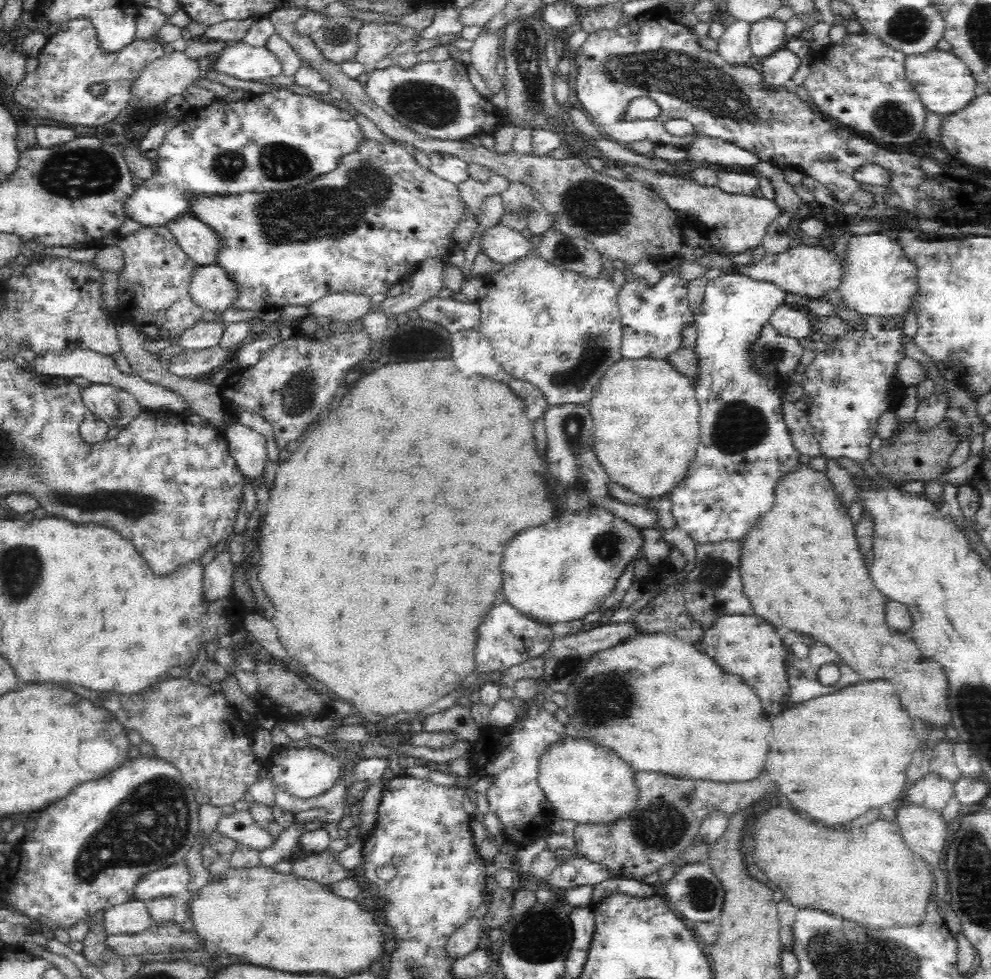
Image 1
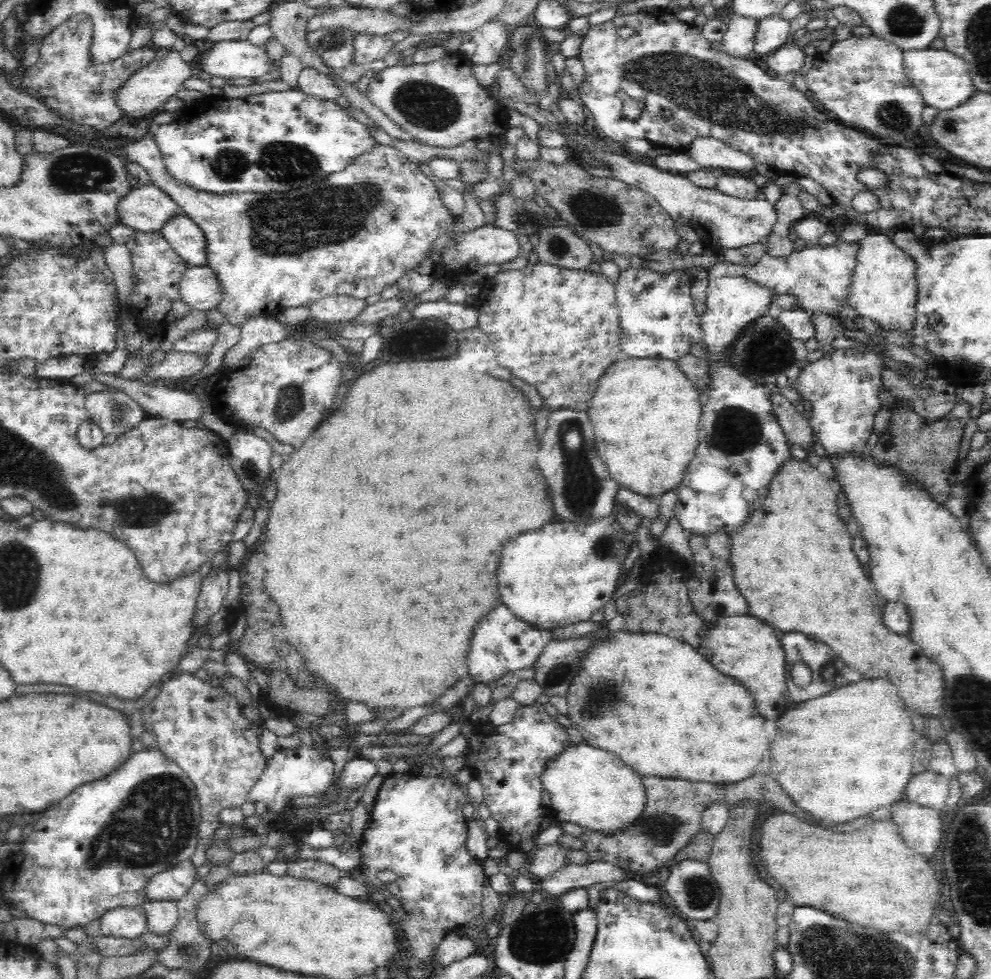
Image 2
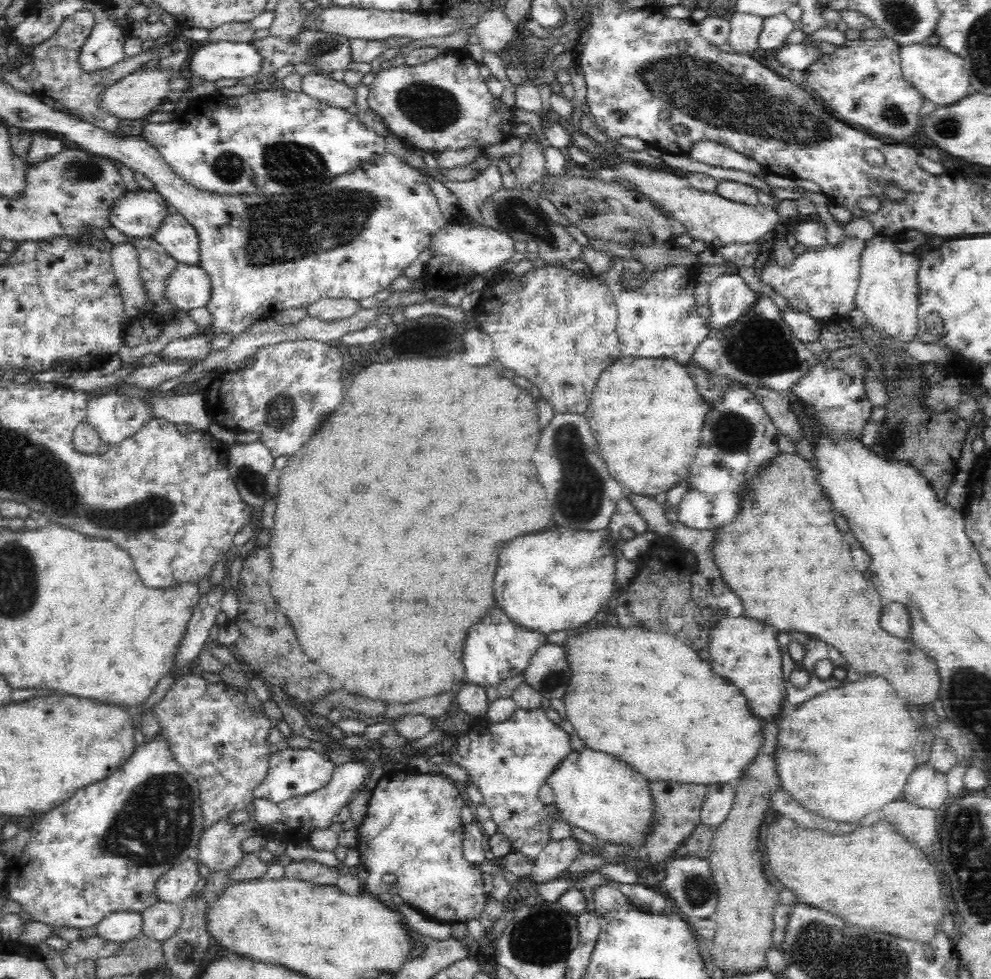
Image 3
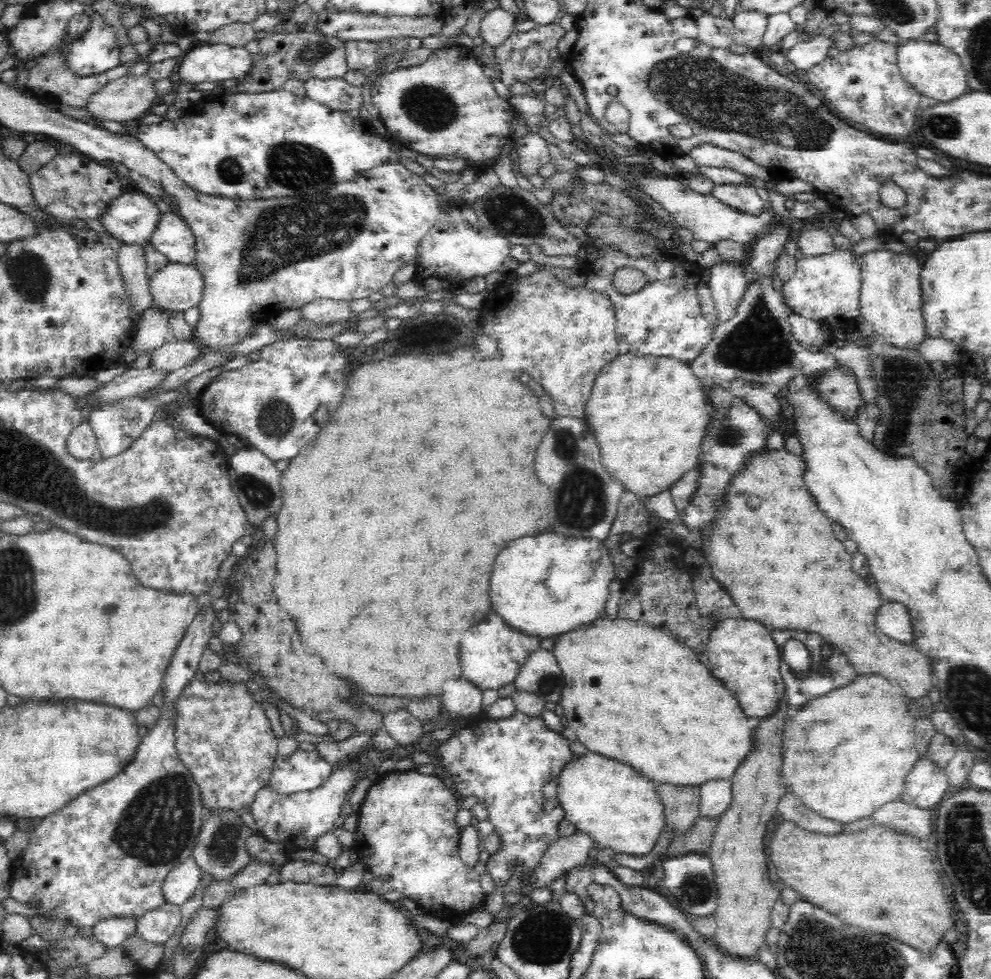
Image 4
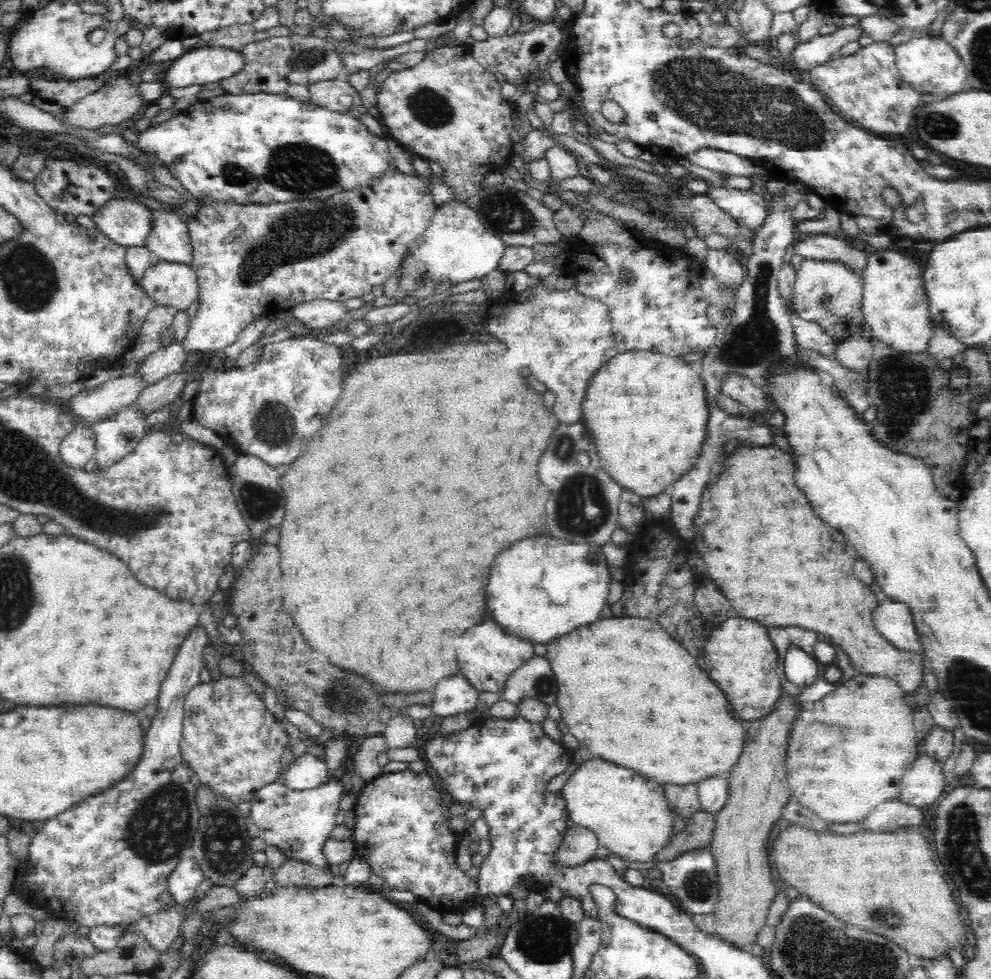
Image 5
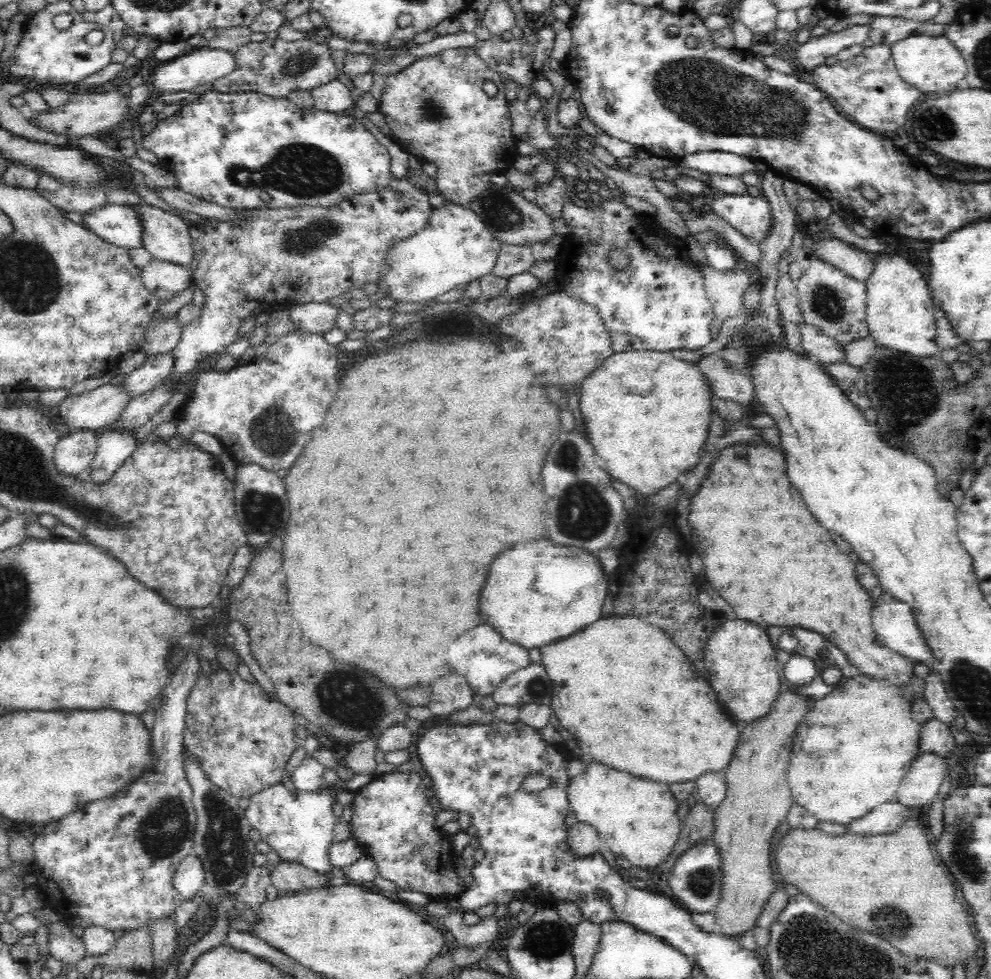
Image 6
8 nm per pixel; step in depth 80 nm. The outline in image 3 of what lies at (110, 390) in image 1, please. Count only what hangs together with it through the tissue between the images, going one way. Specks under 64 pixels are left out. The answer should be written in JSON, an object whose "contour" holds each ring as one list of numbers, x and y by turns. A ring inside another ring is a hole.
{"contour":[[98,391,88,398,87,420,100,440,111,446,136,434,152,419,150,409,138,398]]}

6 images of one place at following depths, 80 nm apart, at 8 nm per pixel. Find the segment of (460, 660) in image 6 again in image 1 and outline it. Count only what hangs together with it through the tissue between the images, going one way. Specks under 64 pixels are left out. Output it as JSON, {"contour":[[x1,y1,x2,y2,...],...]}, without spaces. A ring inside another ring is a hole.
{"contour":[[502,602,494,606,480,626,478,646,476,646,476,672,486,679,494,672,503,672,507,668,523,663,531,658,543,656,550,648,554,634,550,625,538,622,522,613,522,611,510,606,508,602]]}

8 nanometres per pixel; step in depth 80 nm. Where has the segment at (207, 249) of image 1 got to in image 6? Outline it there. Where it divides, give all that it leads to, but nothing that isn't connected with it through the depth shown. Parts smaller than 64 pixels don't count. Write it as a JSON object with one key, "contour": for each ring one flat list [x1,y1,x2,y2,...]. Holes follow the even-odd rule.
{"contour":[[146,204,134,205,134,209,142,215,142,246,152,258,190,267,194,254,192,237,182,216]]}

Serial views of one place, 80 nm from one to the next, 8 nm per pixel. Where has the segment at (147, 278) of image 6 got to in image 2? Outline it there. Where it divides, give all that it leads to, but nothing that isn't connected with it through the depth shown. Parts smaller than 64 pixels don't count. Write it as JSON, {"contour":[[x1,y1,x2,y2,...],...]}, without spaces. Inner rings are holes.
{"contour":[[188,267,181,283,181,296,184,303,196,310,217,310,224,301,224,290,219,276,212,267]]}

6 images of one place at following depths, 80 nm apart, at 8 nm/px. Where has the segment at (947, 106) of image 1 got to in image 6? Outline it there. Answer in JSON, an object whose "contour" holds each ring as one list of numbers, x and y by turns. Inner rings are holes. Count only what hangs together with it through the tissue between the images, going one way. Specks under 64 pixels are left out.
{"contour":[[910,34,905,39,891,45,892,58,900,79,917,88,923,95,928,92,944,97,964,80,967,74,965,60,956,47,944,35,932,37,923,34]]}

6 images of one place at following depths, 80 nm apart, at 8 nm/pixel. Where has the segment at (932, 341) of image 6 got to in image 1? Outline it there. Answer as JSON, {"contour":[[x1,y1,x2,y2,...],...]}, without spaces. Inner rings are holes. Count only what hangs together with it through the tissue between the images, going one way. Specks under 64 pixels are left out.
{"contour":[[875,232,863,235,853,235,843,252,842,274,840,276,840,284,838,284,838,292,842,294,842,299,847,307,856,310,860,314,880,315,881,317,889,317,900,315,904,318,908,314,908,310,912,309,913,298,917,294,917,267,904,253,903,246,897,241,890,238,890,234,886,232]]}

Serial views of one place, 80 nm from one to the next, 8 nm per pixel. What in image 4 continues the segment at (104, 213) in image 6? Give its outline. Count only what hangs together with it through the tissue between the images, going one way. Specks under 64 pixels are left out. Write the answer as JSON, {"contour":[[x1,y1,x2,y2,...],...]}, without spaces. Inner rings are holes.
{"contour":[[122,193,108,204,108,212,103,214,100,222,106,233,116,240,144,245,154,234,162,214,150,195]]}

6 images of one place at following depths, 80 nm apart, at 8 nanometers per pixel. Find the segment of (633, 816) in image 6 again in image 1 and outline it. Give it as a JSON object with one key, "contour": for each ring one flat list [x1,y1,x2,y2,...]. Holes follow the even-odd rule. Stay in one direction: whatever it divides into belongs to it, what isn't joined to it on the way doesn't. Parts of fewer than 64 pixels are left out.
{"contour":[[566,735,550,744,538,762,538,783,555,817,577,823,605,823,632,810,637,799,631,766,611,749]]}

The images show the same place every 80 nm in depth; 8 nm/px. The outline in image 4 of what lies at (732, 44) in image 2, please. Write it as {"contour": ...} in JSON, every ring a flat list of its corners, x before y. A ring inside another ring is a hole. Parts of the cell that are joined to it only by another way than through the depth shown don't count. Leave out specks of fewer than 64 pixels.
{"contour":[[737,10,732,18,735,28,734,43,748,46,751,51,757,50,763,41,767,27,767,18,763,12,755,10]]}

